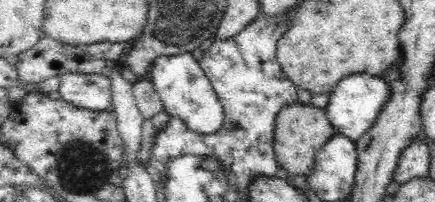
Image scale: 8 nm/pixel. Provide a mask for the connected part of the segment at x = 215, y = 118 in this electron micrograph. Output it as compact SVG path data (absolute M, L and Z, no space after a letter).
M190 52L173 56L158 56L153 63L152 84L159 95L169 117L176 117L190 130L197 134L213 134L222 127L223 107L218 101L212 85L200 63Z

